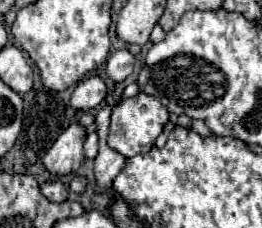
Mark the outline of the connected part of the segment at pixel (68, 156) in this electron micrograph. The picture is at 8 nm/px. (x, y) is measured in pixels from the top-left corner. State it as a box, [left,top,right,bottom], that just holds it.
[44,123,86,175]

